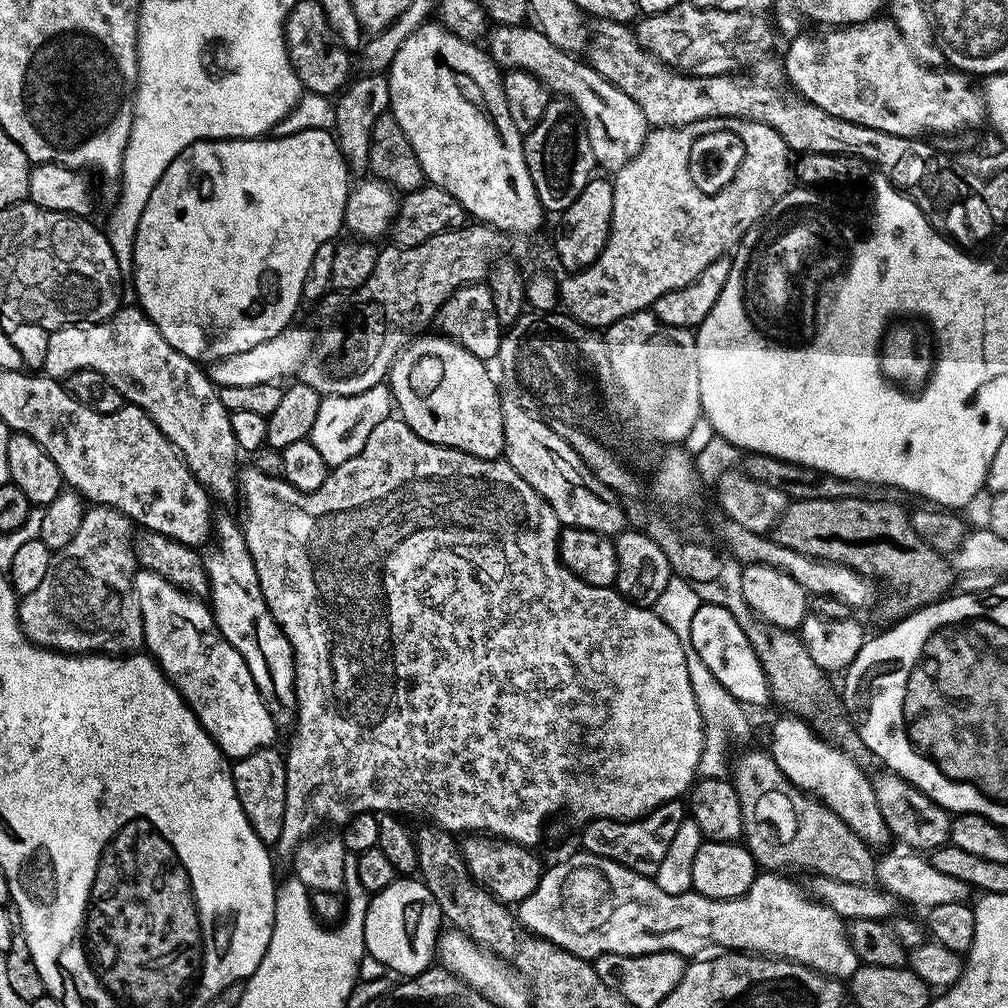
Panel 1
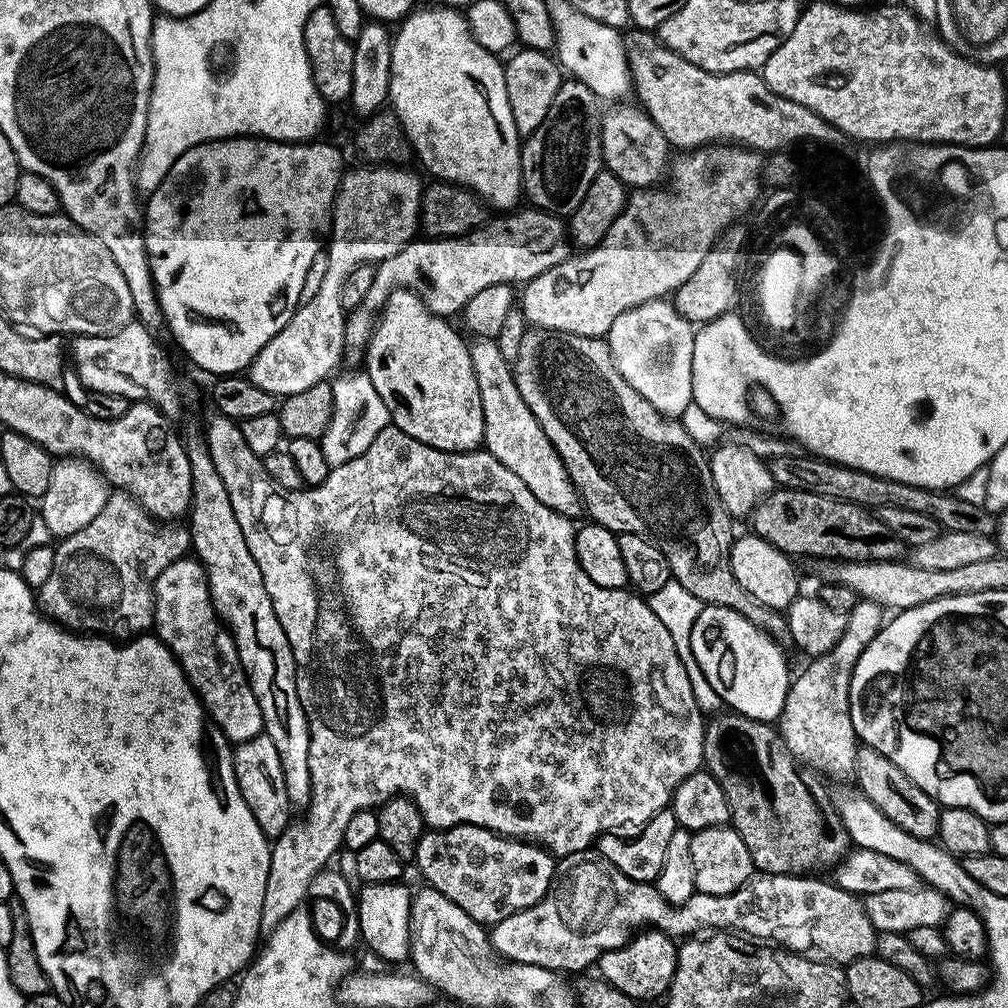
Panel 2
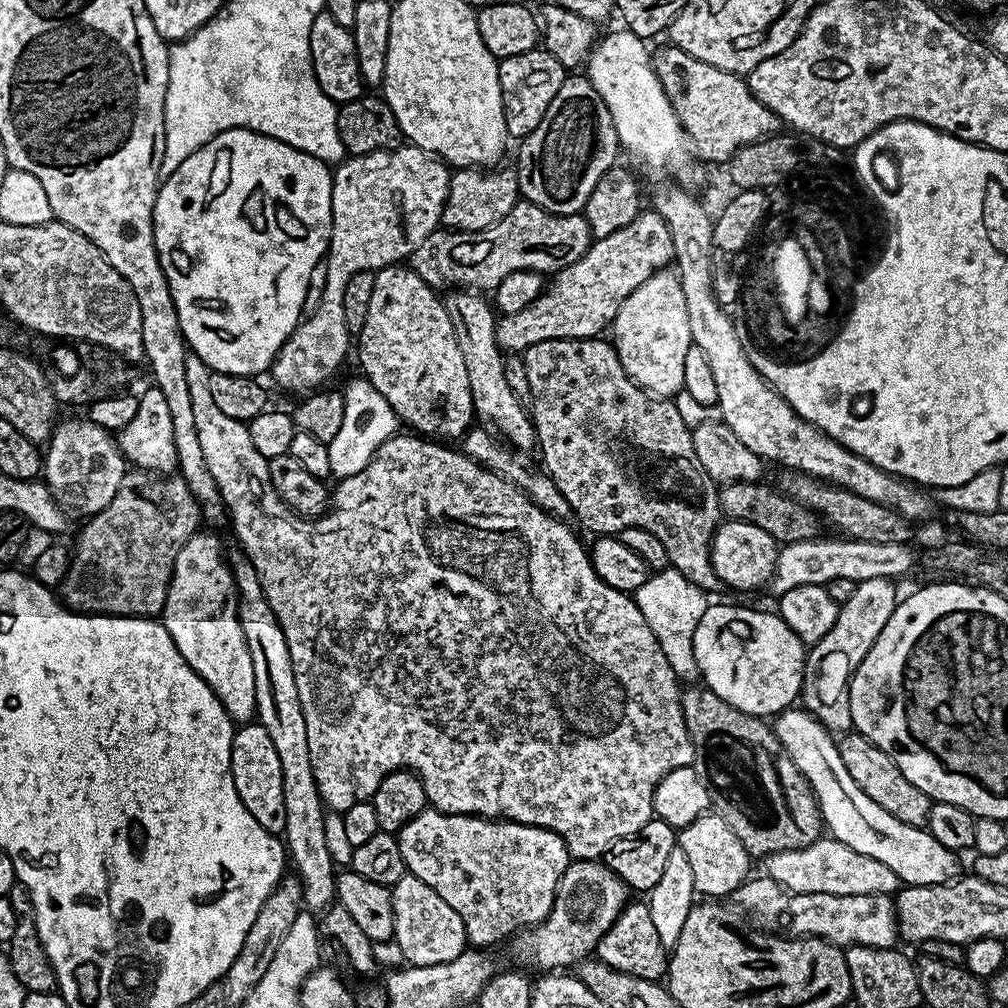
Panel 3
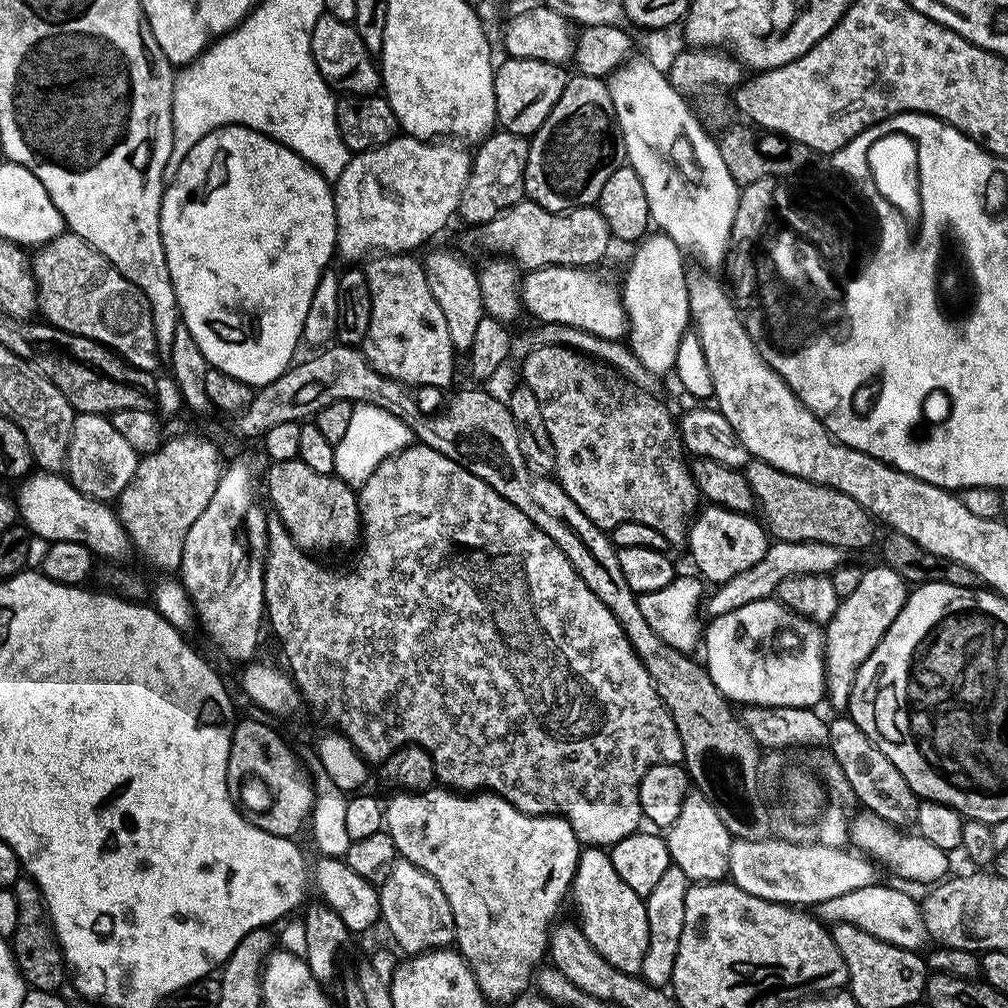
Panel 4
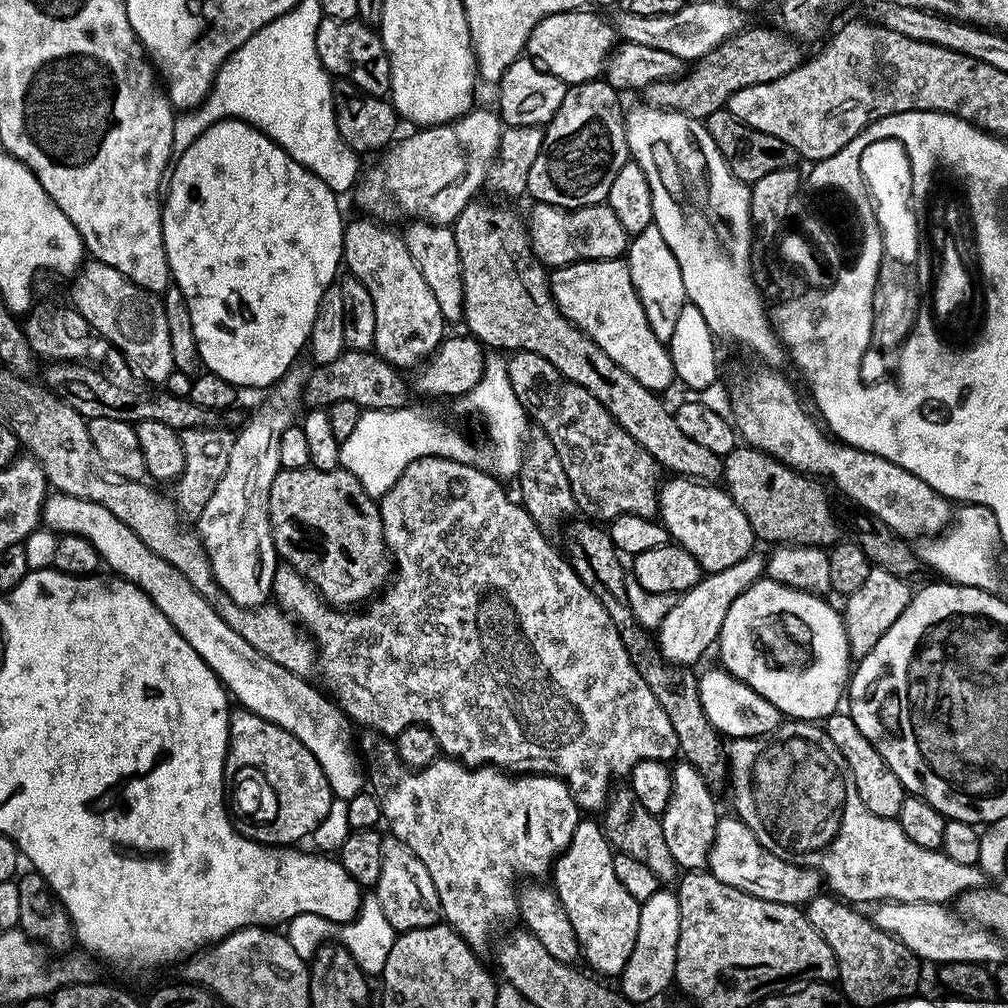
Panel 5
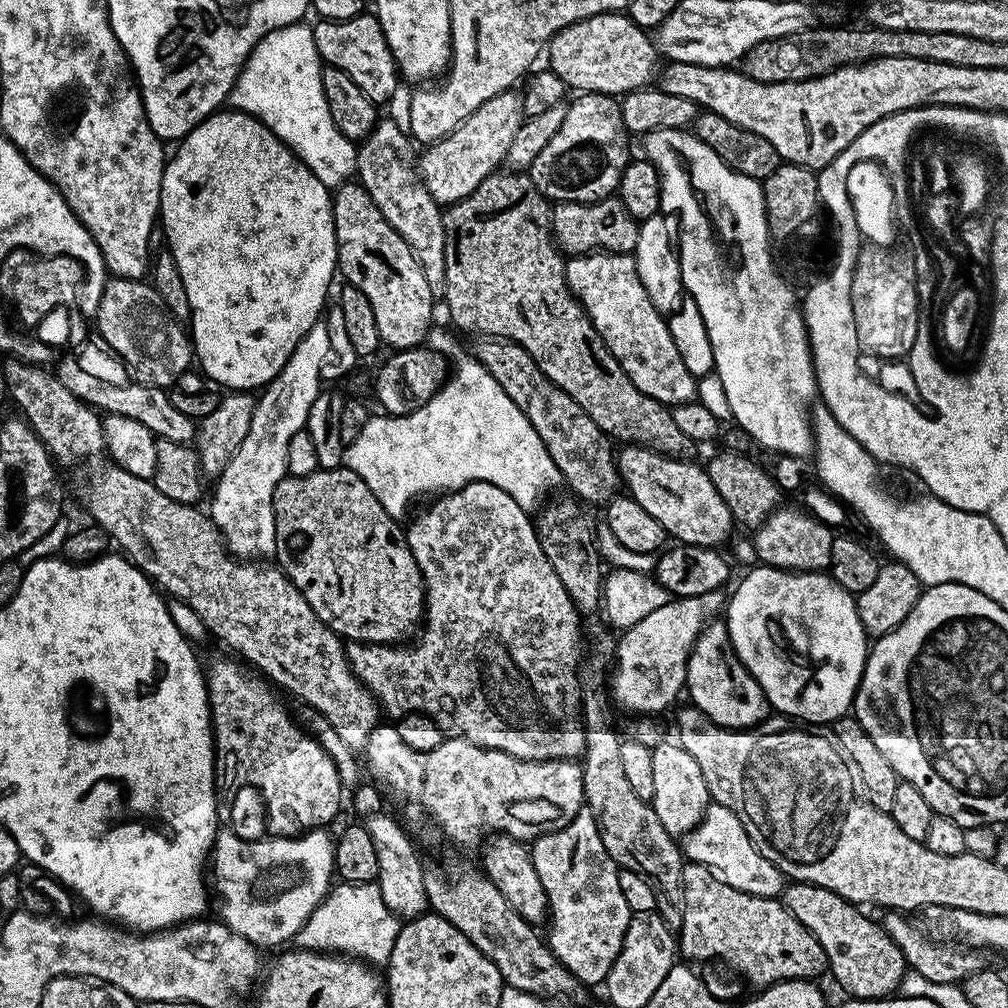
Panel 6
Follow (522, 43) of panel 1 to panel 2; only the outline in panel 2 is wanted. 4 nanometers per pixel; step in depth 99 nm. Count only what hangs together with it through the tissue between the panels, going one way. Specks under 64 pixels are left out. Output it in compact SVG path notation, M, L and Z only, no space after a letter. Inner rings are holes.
M614 104L601 115L600 146L603 167L614 173L625 187L644 190L653 187L665 175L670 155L670 145L647 113L627 104Z

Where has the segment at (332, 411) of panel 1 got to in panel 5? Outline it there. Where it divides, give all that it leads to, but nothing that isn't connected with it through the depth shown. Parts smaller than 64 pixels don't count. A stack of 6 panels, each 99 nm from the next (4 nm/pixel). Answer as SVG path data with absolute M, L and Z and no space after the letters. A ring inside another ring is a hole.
M492 350L485 355L484 374L468 393L466 403L484 415L488 440L492 445L479 448L478 445L471 444L462 433L455 432L450 425L415 412L412 406L393 408L391 412L364 410L361 411L350 438L340 442L340 467L354 474L358 482L362 482L362 490L366 490L366 494L373 498L387 494L390 486L402 478L406 466L423 456L441 456L463 464L475 464L497 478L516 478L530 422L520 400L514 394L514 386L510 386L507 359L499 351Z

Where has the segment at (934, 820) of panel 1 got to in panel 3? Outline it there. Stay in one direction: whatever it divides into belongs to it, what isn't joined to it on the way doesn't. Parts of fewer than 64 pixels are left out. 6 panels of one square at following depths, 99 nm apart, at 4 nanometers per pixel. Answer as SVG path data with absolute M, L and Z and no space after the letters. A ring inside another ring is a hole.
M855 730L841 735L838 743L842 762L846 765L846 770L850 770L850 778L854 778L854 782L858 782L858 786L862 789L862 794L866 794L866 798L878 802L878 806L882 806L882 810L886 810L886 814L894 814L894 818L898 818L898 822L906 822L906 826L922 828L927 825L934 802L929 796L922 794L922 790L918 790L918 786L909 782L906 774L902 774L902 770L898 770L895 762L881 748L876 748L865 736Z

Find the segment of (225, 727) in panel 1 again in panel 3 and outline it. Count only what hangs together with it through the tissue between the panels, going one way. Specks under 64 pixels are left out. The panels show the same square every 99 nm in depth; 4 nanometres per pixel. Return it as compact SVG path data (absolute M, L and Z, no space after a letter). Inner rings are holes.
M197 531L178 550L162 622L170 638L174 638L178 654L214 690L229 718L233 722L248 722L256 716L256 691L254 662L250 662L246 634L242 634L240 598L219 538L204 531Z

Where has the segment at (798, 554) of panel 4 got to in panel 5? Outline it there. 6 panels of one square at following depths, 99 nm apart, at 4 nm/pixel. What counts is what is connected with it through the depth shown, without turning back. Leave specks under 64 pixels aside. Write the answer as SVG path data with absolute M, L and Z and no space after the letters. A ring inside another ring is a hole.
M753 550L742 562L734 562L734 566L726 566L726 570L718 570L701 575L700 581L691 590L677 599L676 605L662 618L658 629L658 648L665 660L677 666L695 665L695 660L717 643L722 622L726 618L726 610L754 582L762 579L766 572L766 556L760 550Z

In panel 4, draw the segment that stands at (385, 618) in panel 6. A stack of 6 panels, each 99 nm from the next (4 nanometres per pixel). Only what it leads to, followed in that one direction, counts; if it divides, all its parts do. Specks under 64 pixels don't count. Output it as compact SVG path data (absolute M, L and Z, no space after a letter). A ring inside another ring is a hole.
M299 458L286 462L273 460L267 466L269 467L268 500L276 511L273 512L275 519L282 522L282 526L303 552L321 554L320 552L328 552L331 548L348 548L361 539L360 502L357 493L348 484L343 484L334 474L330 476L317 474Z

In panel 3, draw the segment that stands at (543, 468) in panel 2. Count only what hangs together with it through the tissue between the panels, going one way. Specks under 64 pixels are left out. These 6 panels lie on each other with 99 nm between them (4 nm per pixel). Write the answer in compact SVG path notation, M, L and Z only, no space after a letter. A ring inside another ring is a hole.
M452 290L443 297L446 314L450 314L450 326L454 326L454 338L458 338L458 350L462 350L462 362L466 362L466 378L470 378L472 407L475 415L479 419L481 416L482 419L489 420L484 422L491 425L513 449L521 453L528 452L531 448L533 451L537 447L536 427L532 425L529 409L514 396L506 384L505 357L496 341L498 316L493 305L489 301L487 304L480 296L483 295L472 290Z

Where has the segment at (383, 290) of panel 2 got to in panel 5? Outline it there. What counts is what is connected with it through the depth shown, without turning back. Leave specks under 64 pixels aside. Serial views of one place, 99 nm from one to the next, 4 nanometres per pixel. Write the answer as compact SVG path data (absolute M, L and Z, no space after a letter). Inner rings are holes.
M539 202L531 206L533 208L529 210L528 216L526 212L528 237L534 254L549 269L555 270L583 260L618 260L627 253L629 234L607 202L585 208L559 208Z

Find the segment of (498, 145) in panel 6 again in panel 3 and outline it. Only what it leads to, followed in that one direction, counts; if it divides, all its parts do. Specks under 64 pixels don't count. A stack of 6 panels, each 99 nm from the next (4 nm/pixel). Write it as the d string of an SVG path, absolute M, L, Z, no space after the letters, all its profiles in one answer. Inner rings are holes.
M401 146L391 148L388 152L353 156L345 159L332 172L332 233L326 253L325 290L322 291L318 308L301 319L272 363L270 376L282 387L315 389L323 385L324 378L347 358L350 333L346 326L346 313L342 311L342 294L346 294L346 282L350 282L350 278L354 278L354 274L359 272L376 272L390 264L407 261L412 252L418 250L422 242L426 242L428 235L441 227L440 215L449 186L449 165L415 146Z

